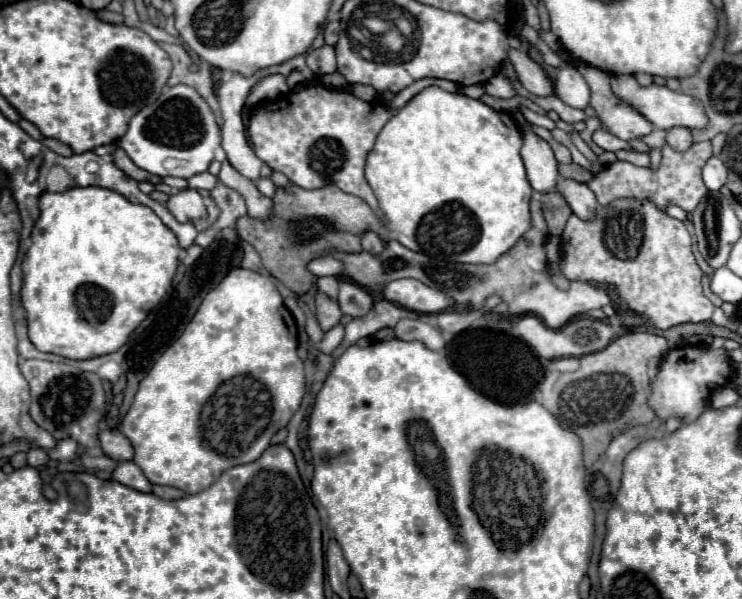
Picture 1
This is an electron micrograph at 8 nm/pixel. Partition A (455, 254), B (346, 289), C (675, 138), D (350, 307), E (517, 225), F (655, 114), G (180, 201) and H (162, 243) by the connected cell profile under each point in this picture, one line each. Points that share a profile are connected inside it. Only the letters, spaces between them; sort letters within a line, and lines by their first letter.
A E
B D
C
F
G
H

